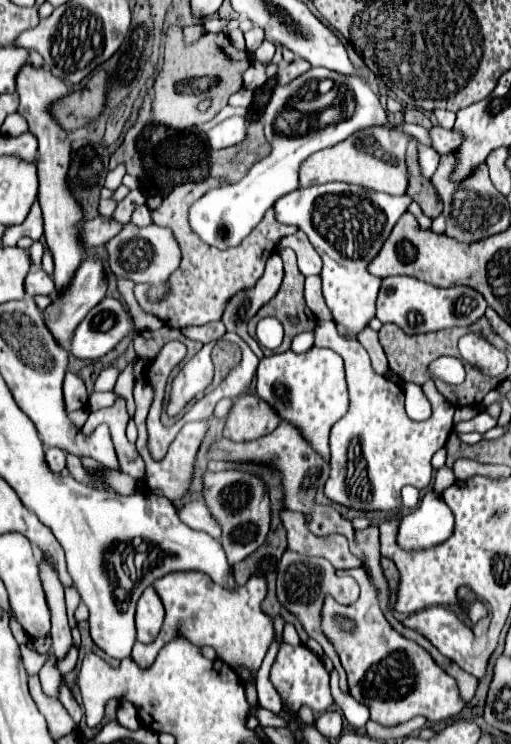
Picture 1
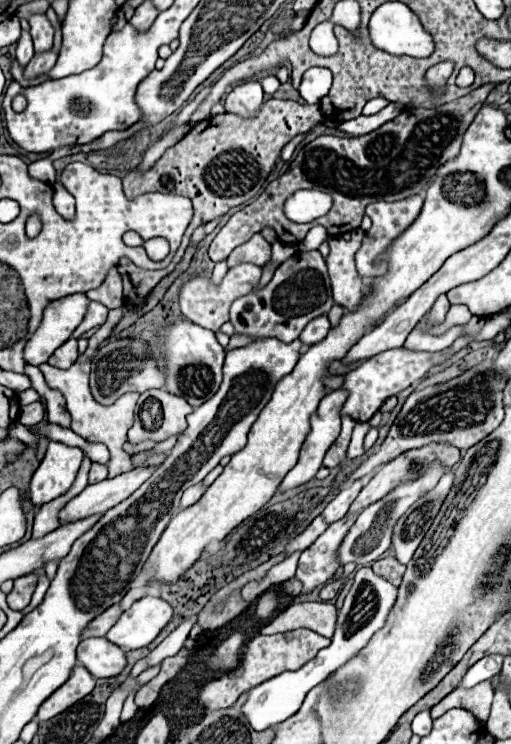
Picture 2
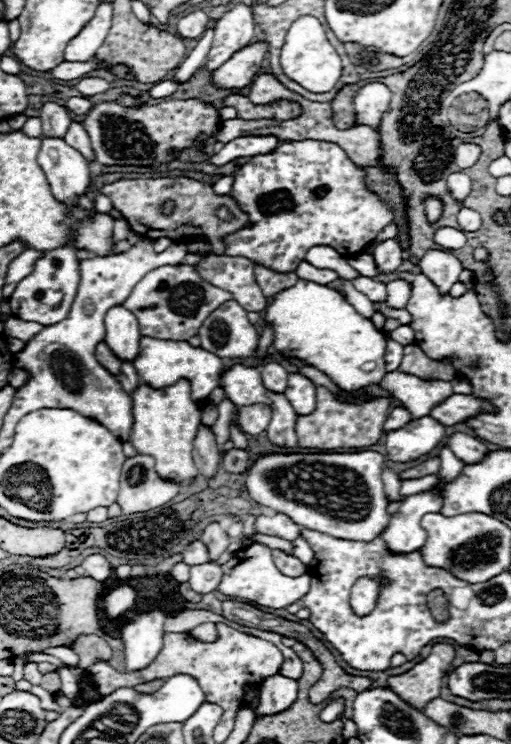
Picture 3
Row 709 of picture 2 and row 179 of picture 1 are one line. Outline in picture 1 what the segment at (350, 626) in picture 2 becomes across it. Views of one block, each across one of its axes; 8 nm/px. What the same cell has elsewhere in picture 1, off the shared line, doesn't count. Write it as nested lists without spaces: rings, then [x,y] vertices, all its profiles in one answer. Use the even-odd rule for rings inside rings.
[[[312,68],[310,72],[302,74],[294,82],[290,82],[288,86],[274,88],[272,98],[262,114],[262,122],[266,126],[266,138],[272,146],[272,154],[268,158],[256,162],[252,166],[252,170],[238,184],[226,184],[222,188],[214,188],[214,190],[206,192],[190,208],[190,226],[206,244],[216,246],[220,250],[238,246],[244,240],[244,236],[248,236],[248,232],[252,232],[252,228],[264,218],[266,210],[272,208],[272,204],[276,204],[276,200],[280,196],[286,196],[288,192],[294,192],[296,188],[300,188],[298,170],[300,170],[300,164],[304,162],[304,158],[308,158],[310,154],[318,152],[322,148],[330,148],[330,146],[338,144],[340,140],[348,138],[350,134],[354,134],[358,130],[364,130],[368,126],[388,124],[388,118],[384,114],[384,108],[382,108],[378,96],[368,88],[368,84],[362,78],[352,74],[352,76],[342,76],[342,80],[336,80],[336,82],[342,82],[342,84],[336,84],[336,86],[340,86],[340,90],[350,90],[350,94],[352,94],[352,112],[348,112],[348,116],[344,116],[344,120],[340,120],[336,124],[326,124],[324,128],[314,128],[312,132],[306,132],[304,136],[292,136],[292,140],[288,140],[288,136],[276,136],[276,132],[272,132],[272,120],[276,120],[276,112],[280,112],[280,108],[284,108],[284,104],[288,104],[292,94],[298,92],[304,84],[310,84],[312,80],[322,80],[322,78],[330,78],[330,76],[332,76],[332,80],[336,80],[334,76],[340,76],[340,74],[326,70],[326,68]]]

